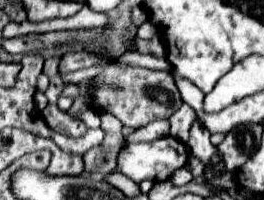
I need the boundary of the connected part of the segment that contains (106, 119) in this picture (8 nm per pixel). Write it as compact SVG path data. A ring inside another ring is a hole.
M99 115L101 117L101 129L105 131L105 139L101 145L89 149L89 153L83 155L85 159L85 171L87 173L111 173L117 167L117 153L123 149L123 125L113 115Z

